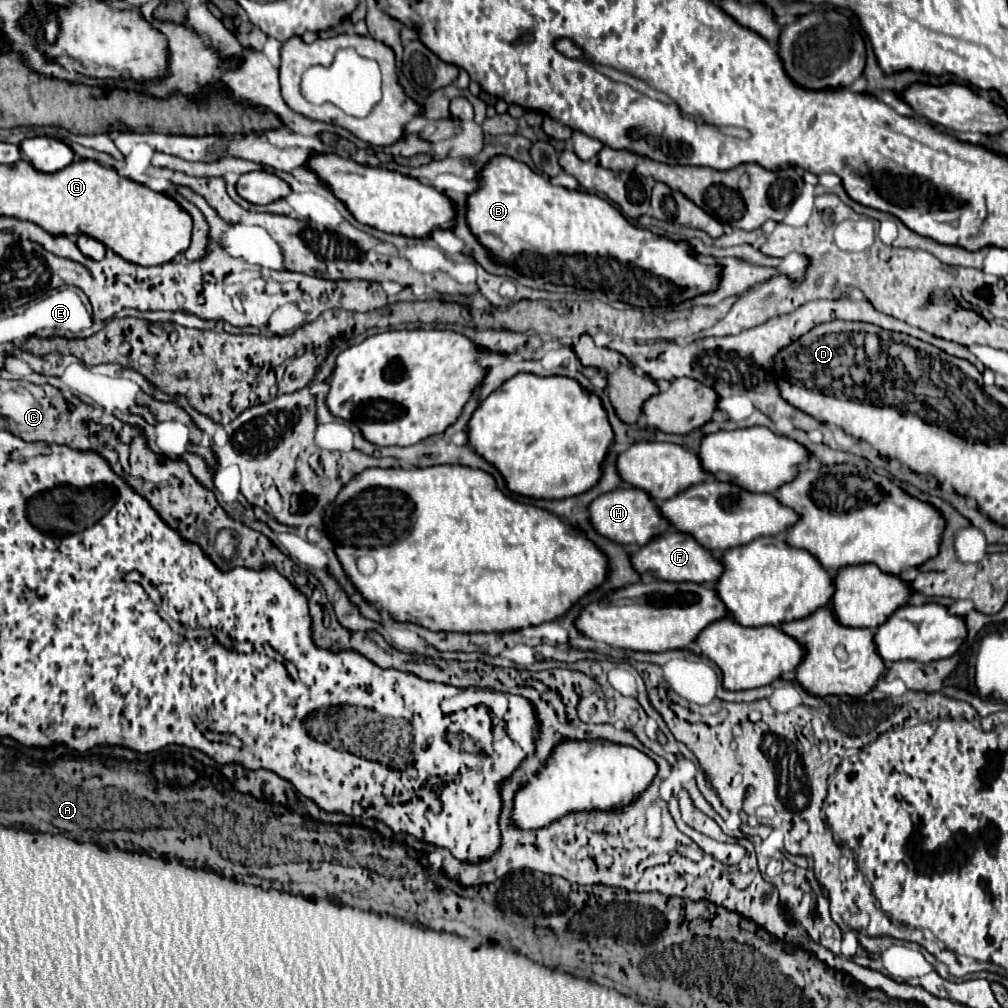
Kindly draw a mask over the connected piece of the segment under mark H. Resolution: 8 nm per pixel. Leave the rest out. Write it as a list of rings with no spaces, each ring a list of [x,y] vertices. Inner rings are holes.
[[[624,485],[616,487],[610,493],[596,497],[588,505],[588,519],[590,519],[590,525],[600,535],[604,535],[606,539],[610,539],[618,545],[642,547],[644,543],[648,543],[648,539],[652,539],[652,535],[660,535],[666,529],[670,529],[668,521],[660,517],[656,503],[652,503],[652,499],[648,499],[648,495],[644,495],[644,491],[632,491],[632,487],[624,487]]]

